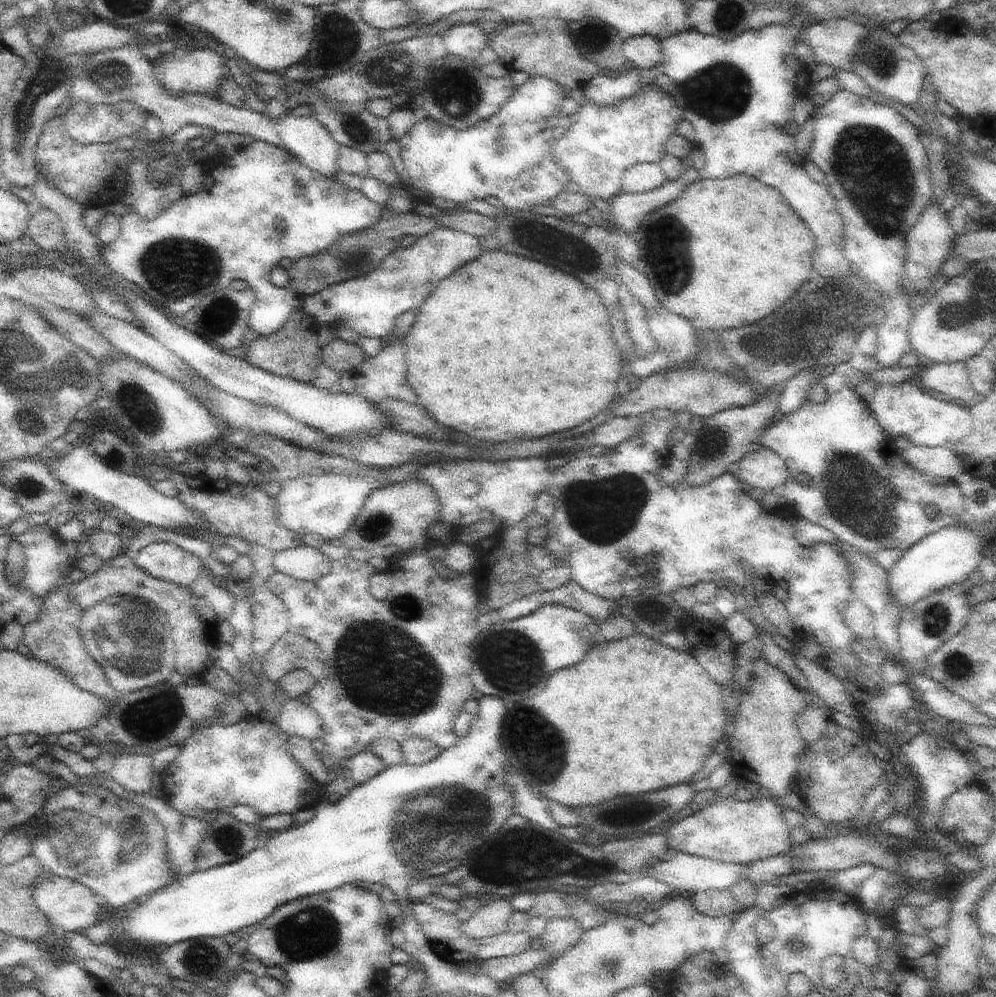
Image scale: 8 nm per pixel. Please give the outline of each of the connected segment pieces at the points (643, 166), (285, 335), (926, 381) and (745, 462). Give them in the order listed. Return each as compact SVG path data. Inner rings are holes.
M641 163L630 166L622 178L621 193L642 193L657 190L668 178L658 163Z
M302 308L278 332L268 336L260 335L254 340L247 349L247 361L272 374L310 383L315 368L323 362L323 354L317 343L317 329L318 324Z
M923 362L924 371L914 377L921 386L940 397L969 405L980 398L971 383L966 363Z
M764 445L760 450L745 455L733 470L744 487L763 491L780 491L789 478L784 460Z

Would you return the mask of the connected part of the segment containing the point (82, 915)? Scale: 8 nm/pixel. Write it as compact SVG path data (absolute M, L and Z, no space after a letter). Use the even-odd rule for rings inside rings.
M46 874L37 884L33 894L36 906L46 915L54 931L81 931L96 924L102 906L106 908L104 898L81 882L70 877ZM58 926L58 928L56 928Z

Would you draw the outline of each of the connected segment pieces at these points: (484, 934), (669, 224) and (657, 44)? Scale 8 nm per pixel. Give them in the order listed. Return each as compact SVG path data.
M510 898L489 901L466 922L460 924L460 932L471 939L485 939L504 933L515 910Z
M734 174L722 179L701 179L692 182L686 186L686 190L682 192L680 198L676 198L674 202L658 208L652 212L640 226L638 234L636 234L636 246L632 246L632 258L628 258L627 264L634 264L638 270L642 270L650 284L654 284L654 290L658 294L658 298L662 300L663 308L669 312L686 318L686 321L697 331L712 330L717 334L720 330L734 329L745 325L760 322L776 312L782 304L786 304L786 300L790 300L798 288L802 288L802 284L806 284L815 275L814 271L814 254L816 254L816 238L806 226L806 222L794 212L792 206L788 204L786 198L776 188L770 187L758 181L754 176L748 174Z
M634 36L623 42L622 50L628 61L640 70L655 68L662 60L661 40L654 36Z

